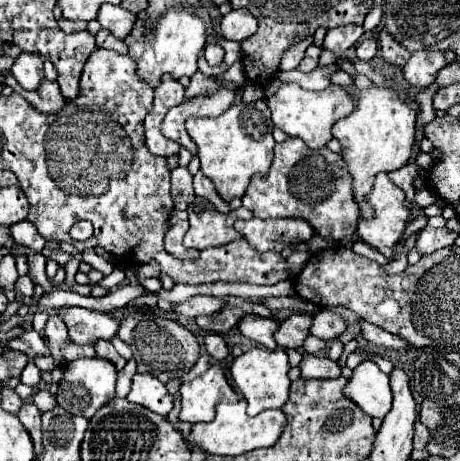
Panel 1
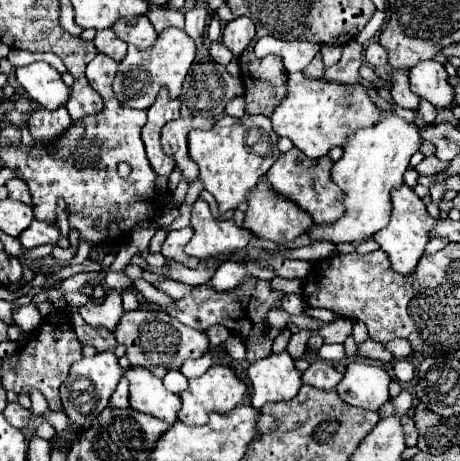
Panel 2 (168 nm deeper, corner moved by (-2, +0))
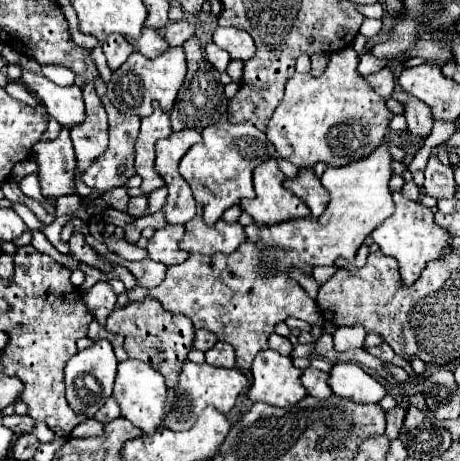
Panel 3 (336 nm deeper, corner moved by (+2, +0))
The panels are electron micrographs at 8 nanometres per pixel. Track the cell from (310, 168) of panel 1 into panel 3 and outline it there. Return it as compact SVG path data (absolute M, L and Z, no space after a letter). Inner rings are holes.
M300 169L296 177L284 181L284 187L298 195L310 207L312 217L320 217L330 201L330 195L322 187L320 177L314 173L314 169Z

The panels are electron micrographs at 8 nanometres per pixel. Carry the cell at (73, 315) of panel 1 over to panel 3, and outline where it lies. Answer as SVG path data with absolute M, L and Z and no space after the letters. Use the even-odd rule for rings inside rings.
M104 281L96 283L86 295L82 295L82 301L100 325L106 325L108 315L116 307L116 295L114 295L112 287Z

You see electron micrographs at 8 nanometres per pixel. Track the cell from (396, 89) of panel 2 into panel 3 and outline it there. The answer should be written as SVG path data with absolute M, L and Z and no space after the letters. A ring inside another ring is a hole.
M396 89L392 93L392 97L404 105L404 117L408 121L410 135L412 137L426 137L430 133L432 121L434 121L430 107L426 107L420 99L412 97L410 93L406 93L402 89Z

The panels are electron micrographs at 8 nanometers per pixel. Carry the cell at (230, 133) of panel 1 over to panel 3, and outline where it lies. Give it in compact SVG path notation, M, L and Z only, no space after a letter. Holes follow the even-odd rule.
M250 121L244 123L216 123L202 131L202 141L192 145L180 161L180 175L192 187L194 199L204 205L204 223L216 223L222 213L236 205L244 197L254 197L252 187L252 171L276 155L274 145L268 141L266 133L262 133Z

